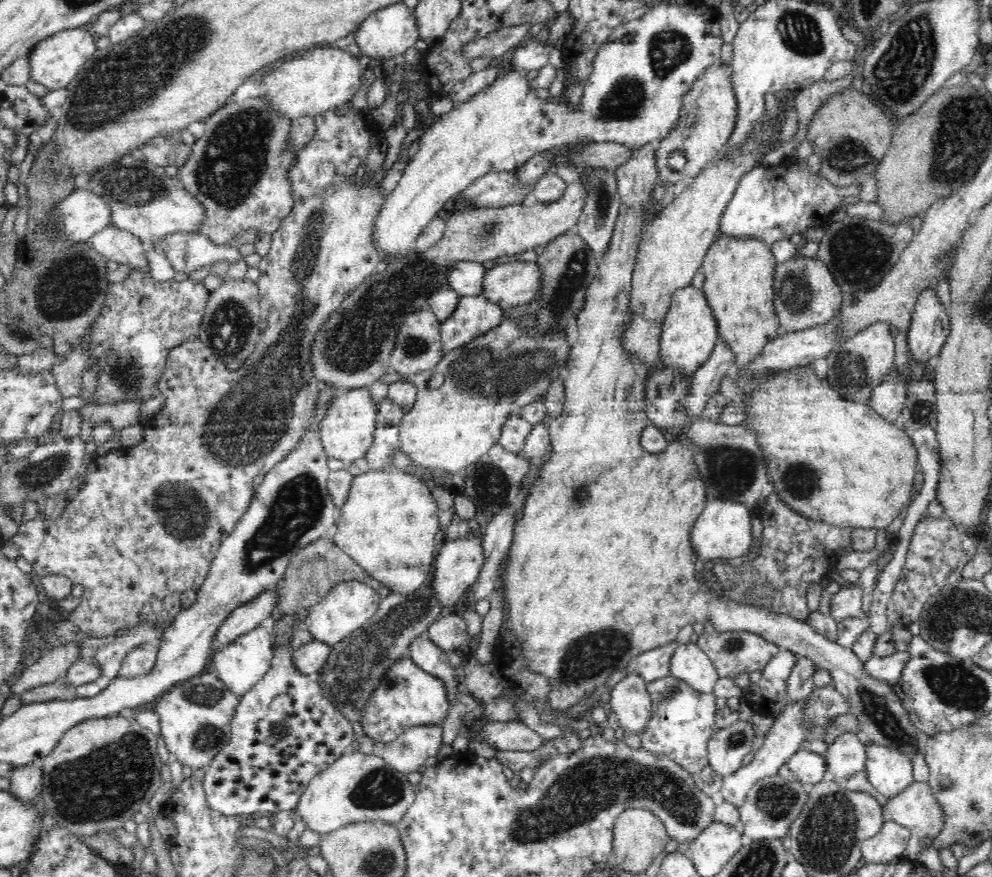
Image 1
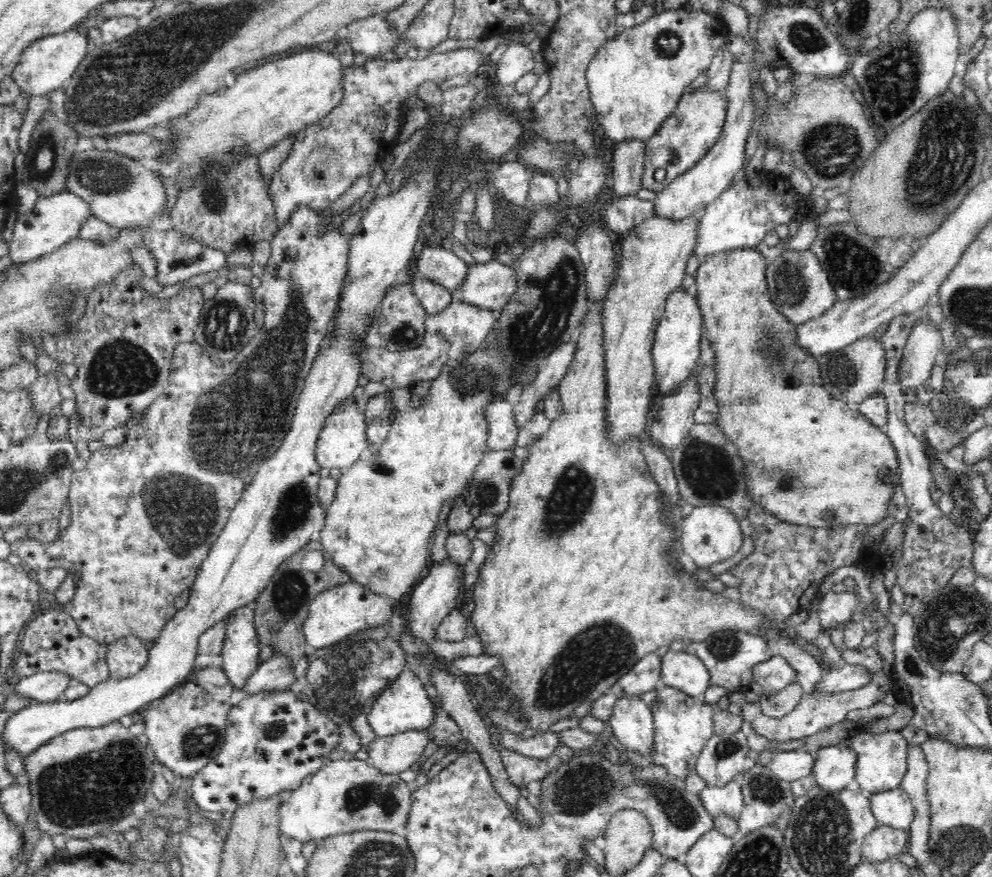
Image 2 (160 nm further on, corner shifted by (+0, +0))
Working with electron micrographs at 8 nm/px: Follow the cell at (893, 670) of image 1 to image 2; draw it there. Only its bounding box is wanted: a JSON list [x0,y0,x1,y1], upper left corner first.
[814,663,874,693]

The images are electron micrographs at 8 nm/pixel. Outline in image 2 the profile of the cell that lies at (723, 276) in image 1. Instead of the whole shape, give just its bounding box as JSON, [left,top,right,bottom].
[696,247,900,527]

